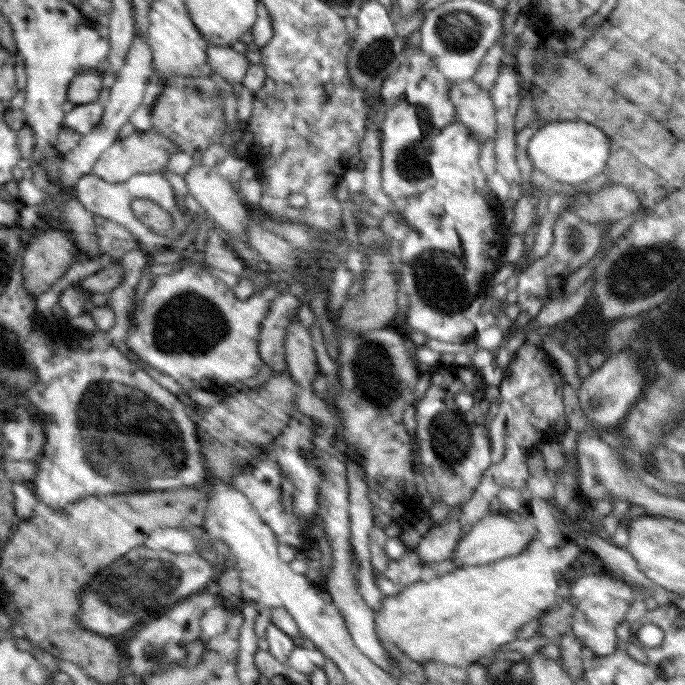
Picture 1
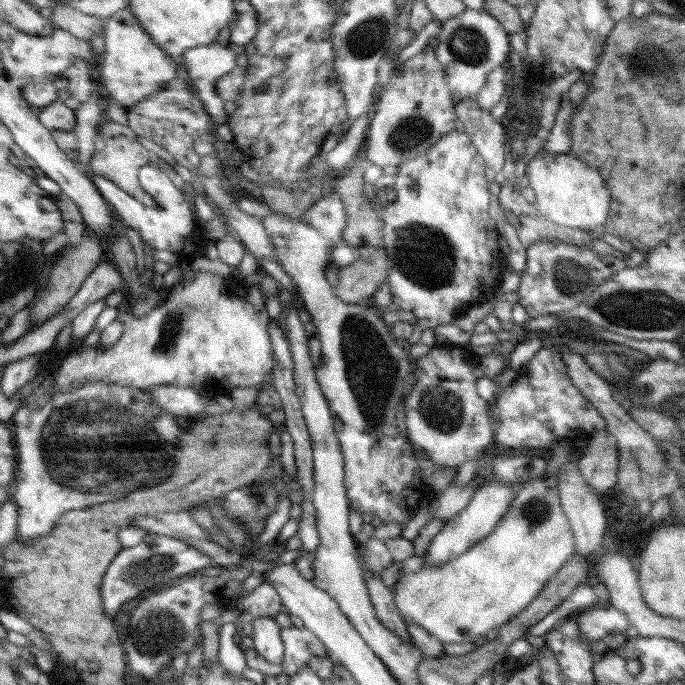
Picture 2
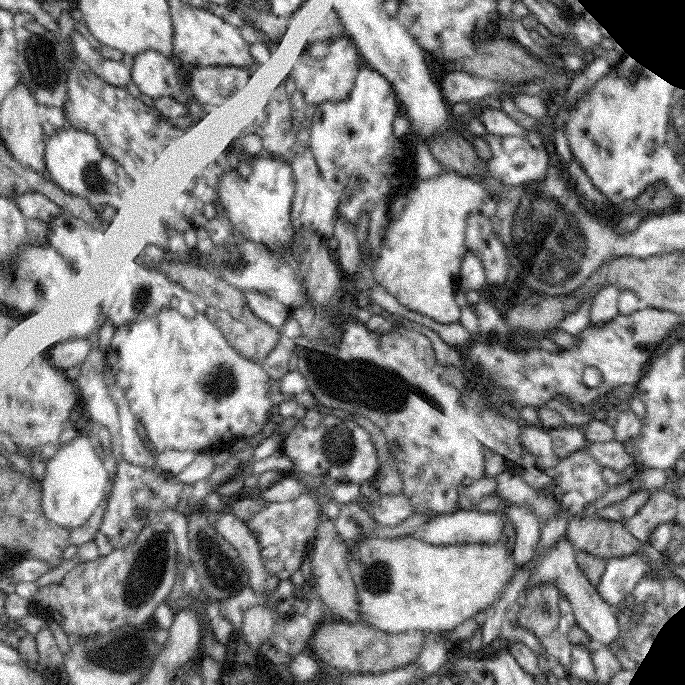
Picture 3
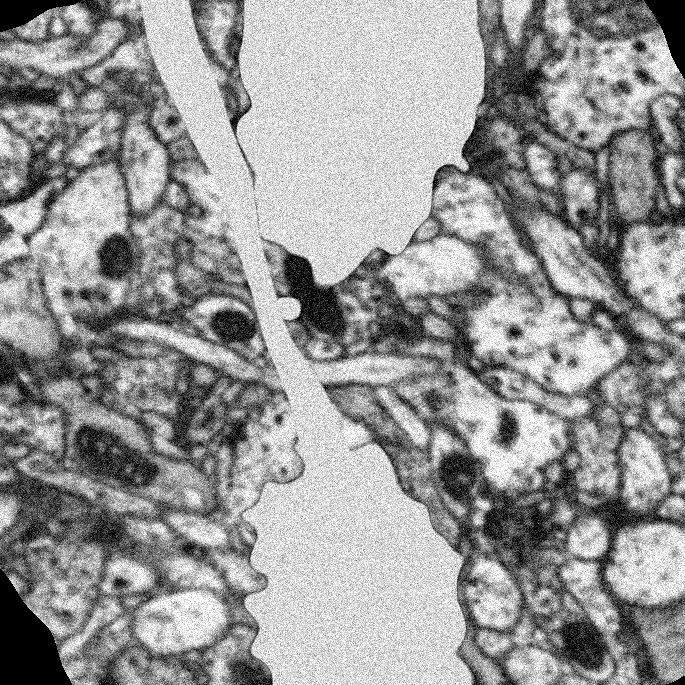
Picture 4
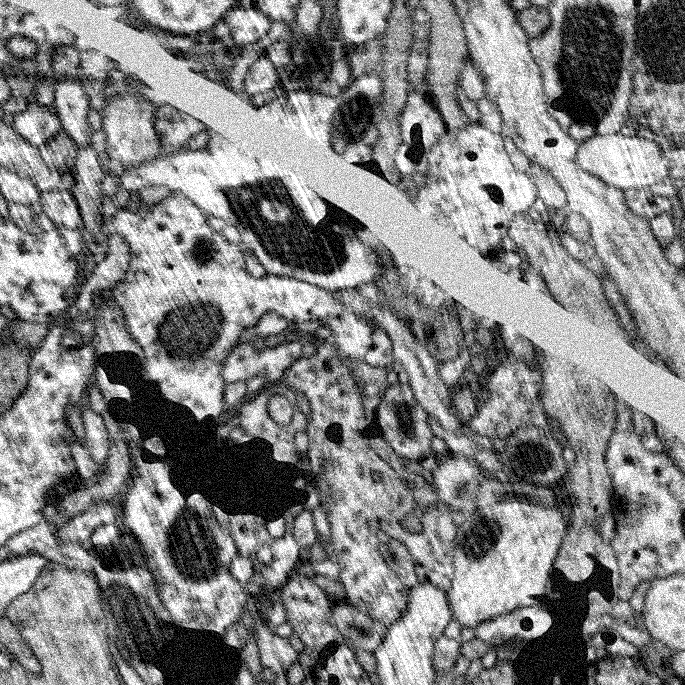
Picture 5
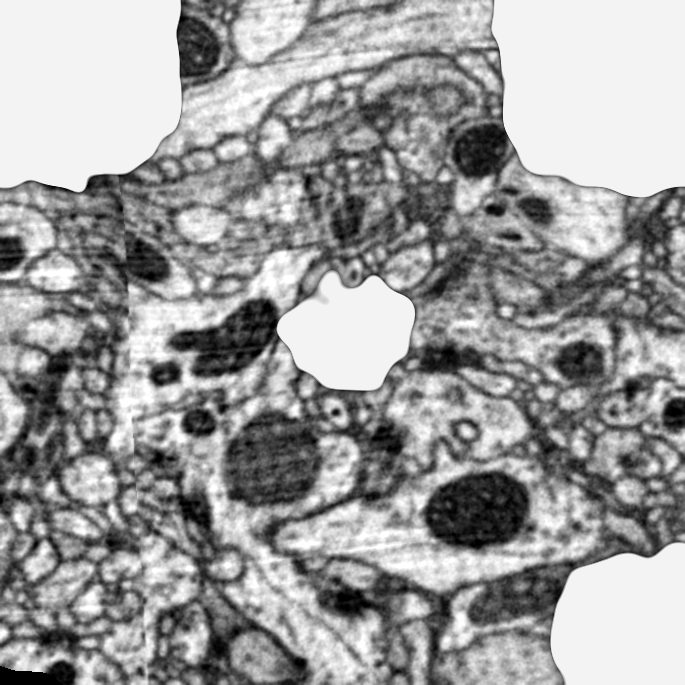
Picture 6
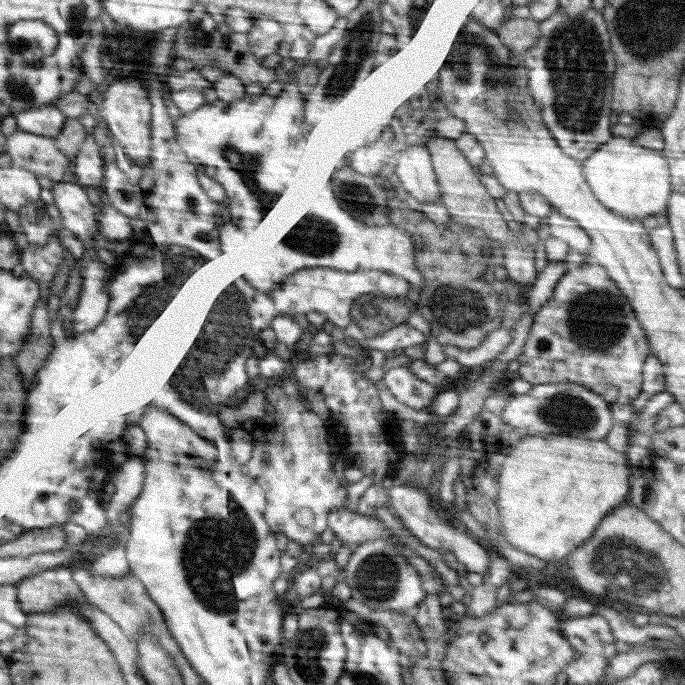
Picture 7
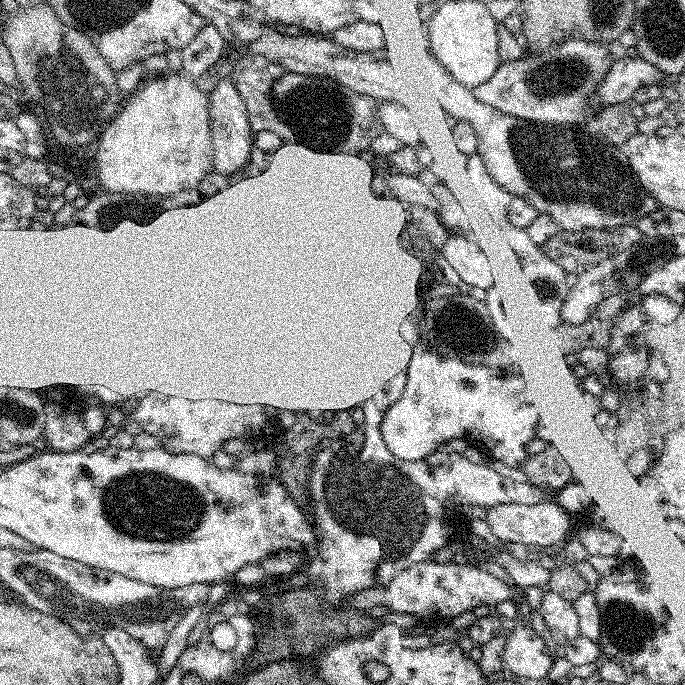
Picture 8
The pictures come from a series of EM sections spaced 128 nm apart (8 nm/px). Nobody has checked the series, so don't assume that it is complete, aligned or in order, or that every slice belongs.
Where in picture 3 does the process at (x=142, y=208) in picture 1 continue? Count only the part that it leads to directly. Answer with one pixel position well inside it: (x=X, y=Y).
(x=332, y=77)

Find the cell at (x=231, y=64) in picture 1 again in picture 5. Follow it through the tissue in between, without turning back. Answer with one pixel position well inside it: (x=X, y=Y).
(x=250, y=26)

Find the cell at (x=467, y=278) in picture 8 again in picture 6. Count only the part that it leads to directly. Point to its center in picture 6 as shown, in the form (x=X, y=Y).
(x=200, y=225)

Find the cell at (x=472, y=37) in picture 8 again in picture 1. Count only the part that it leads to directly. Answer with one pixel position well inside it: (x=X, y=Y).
(x=568, y=152)

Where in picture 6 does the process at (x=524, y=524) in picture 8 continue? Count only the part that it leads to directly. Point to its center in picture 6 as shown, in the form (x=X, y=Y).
(x=91, y=479)

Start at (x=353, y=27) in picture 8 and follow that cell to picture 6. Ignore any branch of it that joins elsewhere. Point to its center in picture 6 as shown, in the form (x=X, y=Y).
(x=330, y=3)

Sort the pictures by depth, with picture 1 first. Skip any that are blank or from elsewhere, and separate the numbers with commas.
1, 2, 3, 4, 5, 6, 7, 8

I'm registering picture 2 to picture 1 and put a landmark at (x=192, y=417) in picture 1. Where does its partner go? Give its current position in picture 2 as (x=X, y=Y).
(x=183, y=424)

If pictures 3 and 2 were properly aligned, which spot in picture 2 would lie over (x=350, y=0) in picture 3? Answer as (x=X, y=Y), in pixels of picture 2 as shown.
(x=48, y=152)

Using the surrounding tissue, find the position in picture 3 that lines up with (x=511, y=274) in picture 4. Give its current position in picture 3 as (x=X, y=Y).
(x=423, y=192)

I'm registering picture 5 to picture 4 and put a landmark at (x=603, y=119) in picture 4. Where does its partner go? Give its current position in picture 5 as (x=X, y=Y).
(x=7, y=418)

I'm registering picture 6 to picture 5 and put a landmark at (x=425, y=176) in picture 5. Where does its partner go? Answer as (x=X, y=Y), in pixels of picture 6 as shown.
(x=246, y=238)

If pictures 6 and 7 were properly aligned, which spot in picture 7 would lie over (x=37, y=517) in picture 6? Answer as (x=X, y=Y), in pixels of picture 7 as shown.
(x=81, y=98)

